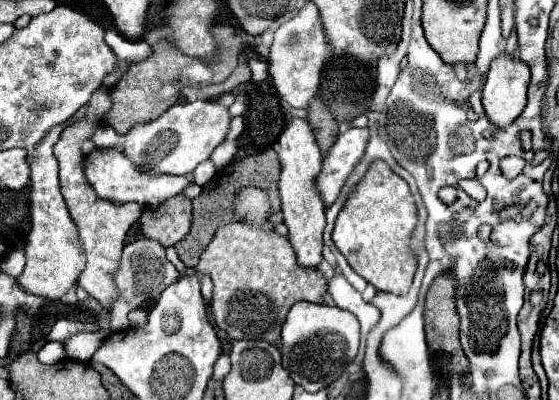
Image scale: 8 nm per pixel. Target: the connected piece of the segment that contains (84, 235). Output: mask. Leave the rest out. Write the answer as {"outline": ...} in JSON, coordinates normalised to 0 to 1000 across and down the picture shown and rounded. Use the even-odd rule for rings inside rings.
{"outline":[[[143,303],[136,313],[118,318],[104,363],[97,368],[97,388],[107,408],[107,473],[118,498],[125,543],[136,558],[140,593],[147,603],[147,623],[154,638],[154,668],[140,693],[140,713],[147,723],[154,723],[182,768],[197,768],[197,758],[211,738],[208,708],[204,708],[204,683],[215,658],[222,598],[225,598],[225,583],[236,568],[236,558],[243,558],[250,548],[254,518],[247,518],[247,508],[222,508],[222,513],[182,508],[182,498],[175,498],[175,488],[168,488],[168,473],[154,458],[150,418],[147,418],[150,388],[143,378],[143,358],[161,348],[168,328],[172,328],[172,313],[165,313],[157,303]]]}

